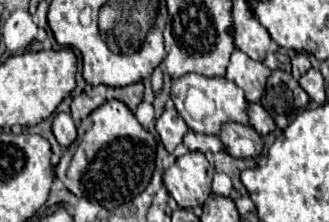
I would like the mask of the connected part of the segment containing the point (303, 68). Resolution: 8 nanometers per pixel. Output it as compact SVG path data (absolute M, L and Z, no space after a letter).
M299 52L299 54L291 60L291 64L293 64L291 74L293 74L293 78L295 78L295 80L299 80L299 78L301 78L309 68L311 68L309 56L307 56L307 54L303 54L303 52Z

